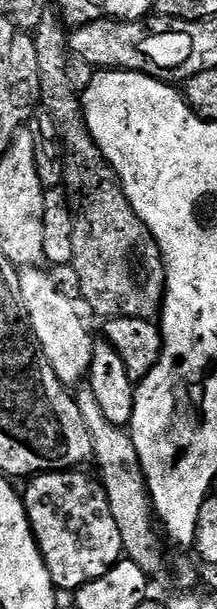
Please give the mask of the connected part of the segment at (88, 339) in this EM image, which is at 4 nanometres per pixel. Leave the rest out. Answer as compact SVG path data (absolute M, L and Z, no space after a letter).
M40 266L25 268L20 272L20 289L32 335L36 337L36 343L50 362L54 374L66 386L83 385L90 370L94 336L88 333L88 328L76 309L77 301L66 298L66 294L62 294L62 290L54 286L51 275Z

